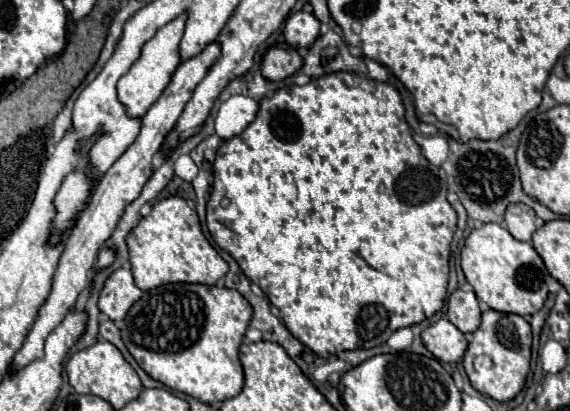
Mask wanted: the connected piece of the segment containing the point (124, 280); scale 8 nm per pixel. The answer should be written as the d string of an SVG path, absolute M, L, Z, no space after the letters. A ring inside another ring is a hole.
M119 268L105 280L97 304L103 314L107 314L113 322L119 322L139 298L141 290L135 286L131 270Z

